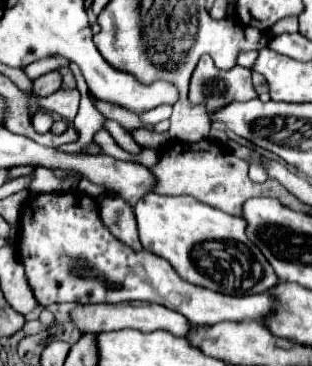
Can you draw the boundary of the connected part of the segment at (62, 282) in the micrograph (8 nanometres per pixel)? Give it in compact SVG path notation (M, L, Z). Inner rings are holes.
M82 192L30 194L20 210L16 258L26 270L28 284L40 306L60 302L156 302L180 312L190 324L218 324L224 320L260 320L274 310L268 294L224 296L182 280L176 270L148 250L132 250L116 240L100 220L96 200Z

